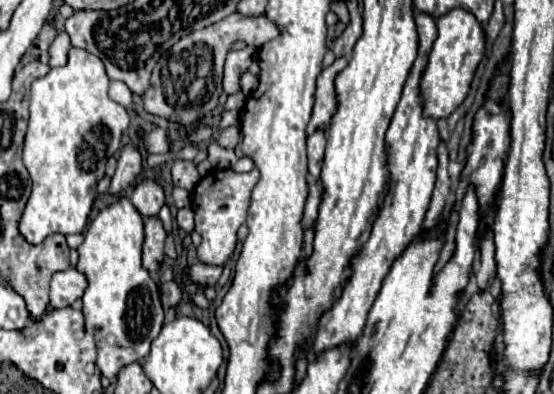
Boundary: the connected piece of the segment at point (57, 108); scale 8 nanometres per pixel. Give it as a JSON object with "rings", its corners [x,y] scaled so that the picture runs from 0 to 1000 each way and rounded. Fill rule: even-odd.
{"rings":[[[126,119],[119,165],[94,170],[87,190],[54,216],[54,307],[43,353],[43,419],[54,439],[58,495],[36,556],[36,591],[61,622],[76,617],[79,602],[94,591],[148,591],[159,566],[173,500],[173,464],[188,449],[191,388],[209,388],[217,378],[220,338],[235,312],[227,277],[195,246],[195,216],[199,201],[188,160],[173,140],[137,119]]]}

